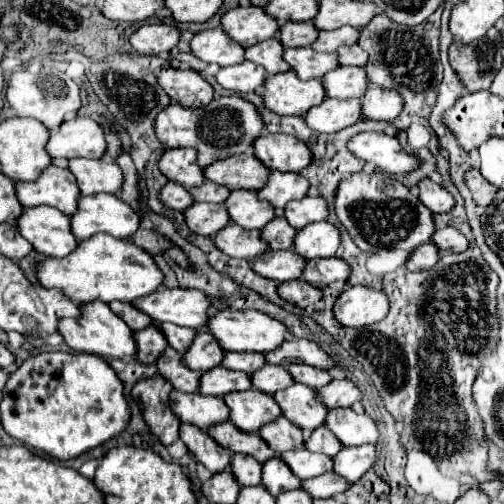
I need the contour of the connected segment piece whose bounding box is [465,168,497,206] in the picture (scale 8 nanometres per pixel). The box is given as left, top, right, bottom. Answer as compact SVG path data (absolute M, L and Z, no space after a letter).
M475 168L465 172L465 184L471 190L473 202L477 206L489 206L493 202L493 196L495 196L497 188L493 188L491 184L485 184L485 180L481 180L481 174Z

